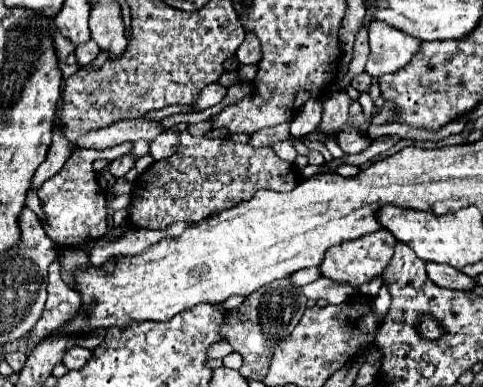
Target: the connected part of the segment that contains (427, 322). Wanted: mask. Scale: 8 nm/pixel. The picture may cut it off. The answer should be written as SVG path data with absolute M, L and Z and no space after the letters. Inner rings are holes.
M422 316L420 318L420 324L416 326L416 330L420 332L422 338L430 338L430 340L438 340L444 332L444 328L440 326L438 320L434 320L432 316Z

